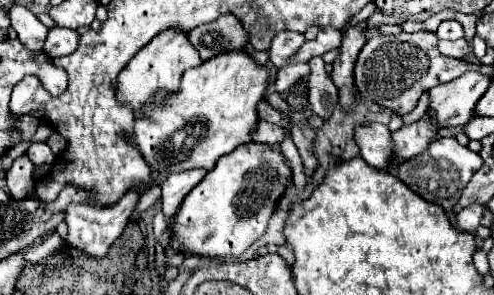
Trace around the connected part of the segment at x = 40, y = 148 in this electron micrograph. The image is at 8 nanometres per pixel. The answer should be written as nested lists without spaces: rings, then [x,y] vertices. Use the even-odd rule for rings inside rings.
[[[43,141],[31,143],[29,149],[27,149],[27,157],[31,159],[33,165],[43,165],[43,163],[53,163],[53,161],[55,161],[53,151],[51,151],[49,145],[43,143]]]

